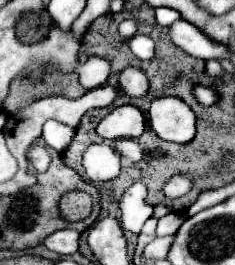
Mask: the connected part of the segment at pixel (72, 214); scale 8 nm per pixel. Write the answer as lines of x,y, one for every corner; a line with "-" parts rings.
66,191
60,197
59,209
62,217
68,223
82,221
92,211
92,197
88,193
82,193
82,191

